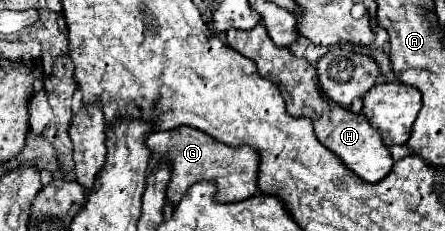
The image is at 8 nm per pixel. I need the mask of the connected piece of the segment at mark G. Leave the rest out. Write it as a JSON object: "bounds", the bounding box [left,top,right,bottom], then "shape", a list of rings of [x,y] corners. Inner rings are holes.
{"bounds":[146,127,258,207],"shape":[[[176,127],[172,131],[154,131],[146,137],[146,147],[152,151],[152,159],[156,165],[166,163],[172,171],[170,183],[166,189],[166,201],[170,207],[176,207],[184,195],[184,191],[198,183],[210,181],[216,185],[216,201],[244,201],[258,193],[256,173],[258,173],[258,153],[250,147],[228,147],[204,131],[194,127]]]}

